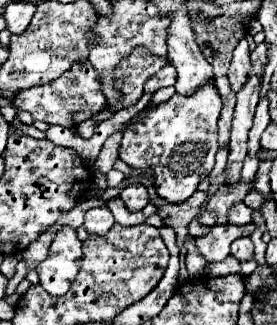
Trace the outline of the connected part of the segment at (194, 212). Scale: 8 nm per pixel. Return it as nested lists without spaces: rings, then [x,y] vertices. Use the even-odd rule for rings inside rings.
[[[132,177],[132,179],[124,179],[124,183],[120,187],[108,187],[106,193],[96,193],[98,197],[102,199],[114,199],[118,197],[120,189],[128,183],[136,183],[136,181],[142,181],[146,187],[148,187],[148,195],[150,195],[150,203],[154,203],[158,207],[158,213],[162,215],[164,223],[170,225],[174,231],[176,231],[176,241],[178,241],[178,247],[180,247],[180,257],[186,257],[186,239],[190,237],[188,235],[188,225],[192,219],[198,217],[198,213],[202,211],[202,203],[206,199],[204,193],[194,193],[190,199],[182,201],[182,203],[170,203],[166,199],[162,199],[156,191],[154,191],[154,185],[146,179],[146,177]]]

